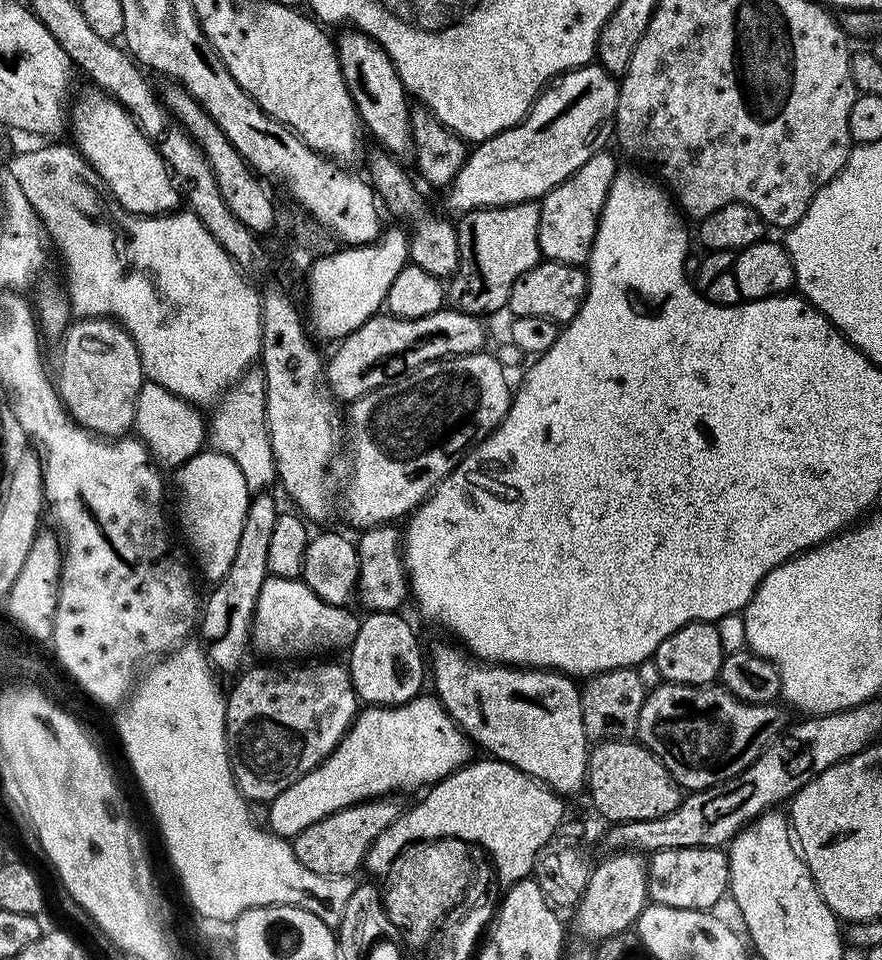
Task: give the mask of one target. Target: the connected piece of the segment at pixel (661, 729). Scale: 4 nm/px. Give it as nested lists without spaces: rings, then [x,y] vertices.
[[[716,682],[657,685],[645,695],[636,736],[672,771],[681,789],[700,792],[722,784],[760,757],[760,739],[776,720],[775,703],[747,704]]]

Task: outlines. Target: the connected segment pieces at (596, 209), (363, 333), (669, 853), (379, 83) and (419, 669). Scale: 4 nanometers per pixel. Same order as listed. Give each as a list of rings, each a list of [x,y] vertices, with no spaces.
[[[605,150],[594,154],[590,162],[583,164],[573,176],[549,190],[539,201],[538,246],[544,260],[553,260],[569,266],[587,265],[606,194],[618,171],[616,160],[610,152]]]
[[[443,308],[434,314],[416,319],[402,319],[387,312],[379,312],[339,341],[336,346],[338,348],[325,363],[325,385],[333,399],[351,402],[376,386],[368,371],[382,360],[410,349],[424,338],[438,336],[438,345],[432,352],[435,359],[481,351],[486,340],[483,324],[481,317],[468,315],[453,308]]]
[[[719,847],[662,849],[651,853],[648,895],[657,904],[671,908],[712,910],[730,888],[728,853]]]
[[[349,28],[335,39],[336,56],[343,80],[350,90],[356,112],[360,116],[361,125],[381,143],[386,152],[395,157],[411,151],[412,126],[411,109],[407,92],[396,67],[393,66],[389,54],[372,36],[366,35],[361,29]]]
[[[399,611],[368,612],[361,619],[358,634],[347,653],[348,675],[352,678],[357,697],[365,705],[405,704],[425,691],[426,656],[420,653],[415,630],[400,615]]]

